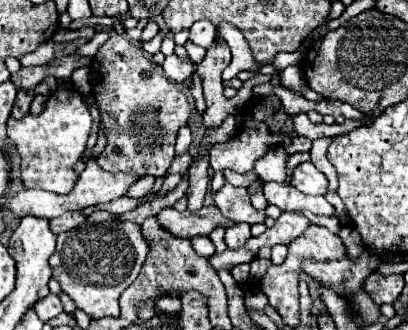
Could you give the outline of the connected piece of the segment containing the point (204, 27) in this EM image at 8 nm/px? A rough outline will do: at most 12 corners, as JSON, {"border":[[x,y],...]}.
{"border":[[209,20],[191,26],[191,42],[209,48],[215,26]]}

